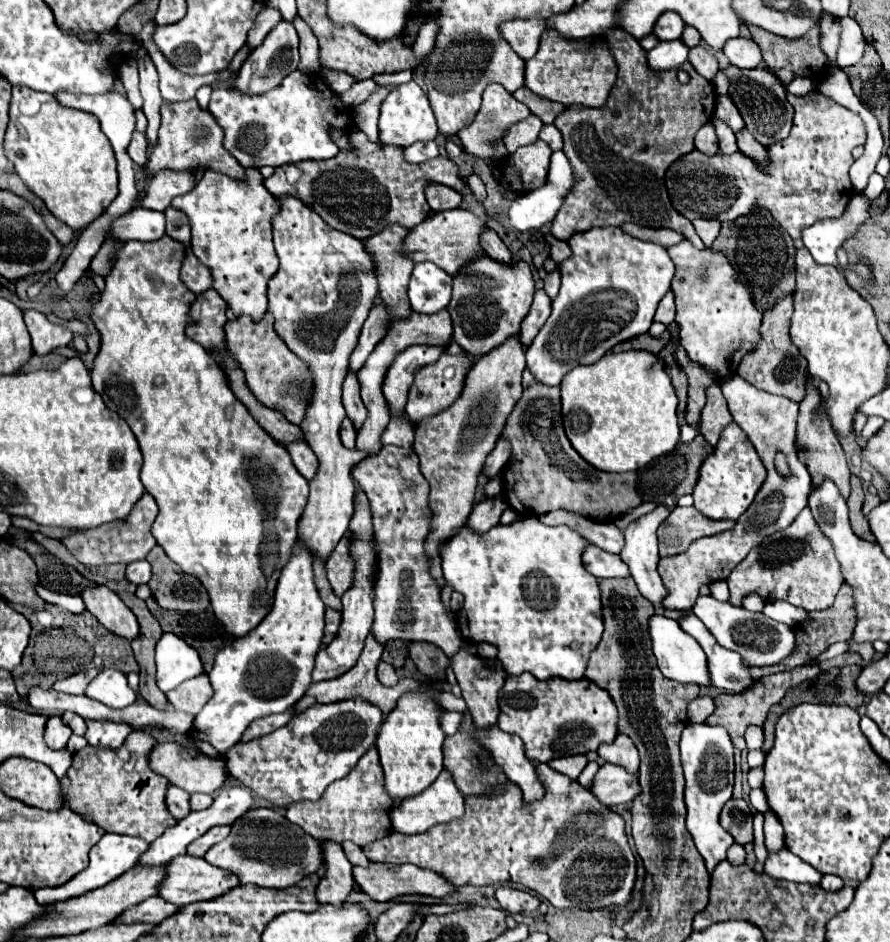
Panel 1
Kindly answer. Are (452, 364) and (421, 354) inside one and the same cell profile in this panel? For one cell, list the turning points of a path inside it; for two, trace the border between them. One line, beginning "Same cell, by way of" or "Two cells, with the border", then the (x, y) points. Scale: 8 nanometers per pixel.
Two cells, with the border (404, 415), (414, 373), (430, 363), (435, 363), (444, 351)

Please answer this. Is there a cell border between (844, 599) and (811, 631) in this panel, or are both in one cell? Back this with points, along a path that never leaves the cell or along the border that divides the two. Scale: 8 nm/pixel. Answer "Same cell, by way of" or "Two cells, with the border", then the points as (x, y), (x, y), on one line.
Same cell, by way of (830, 615)

